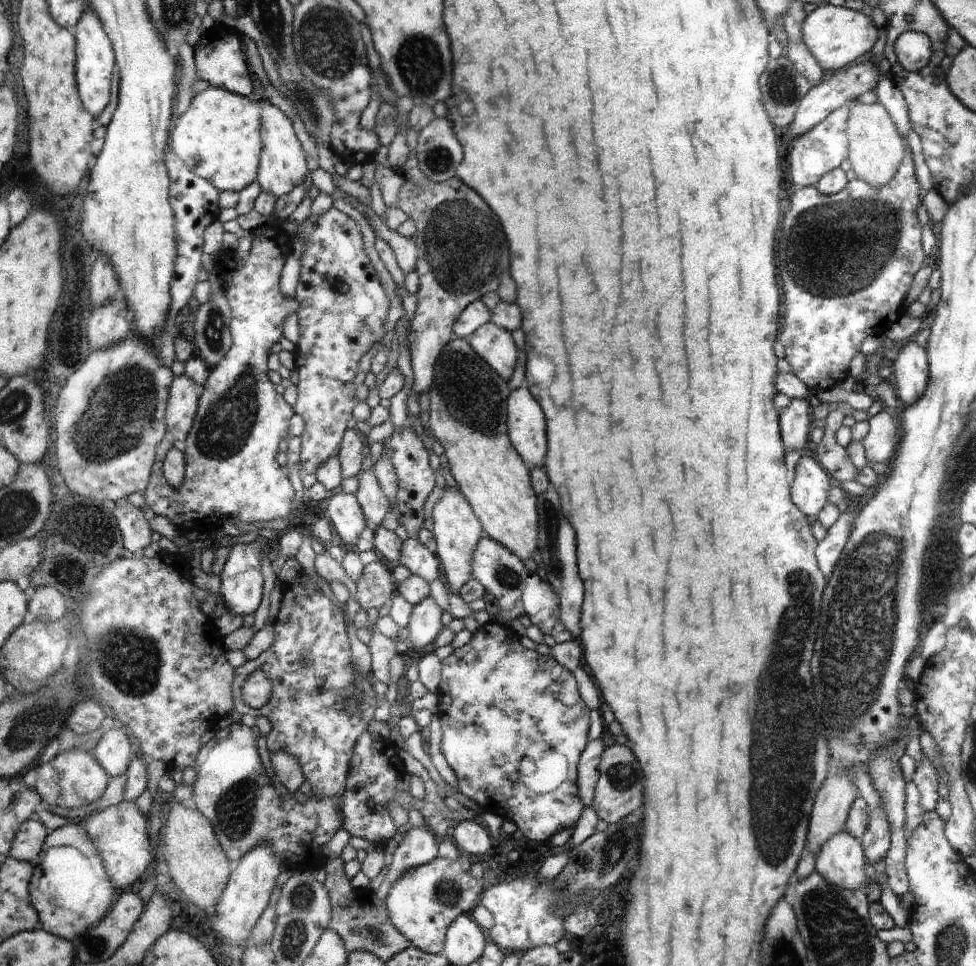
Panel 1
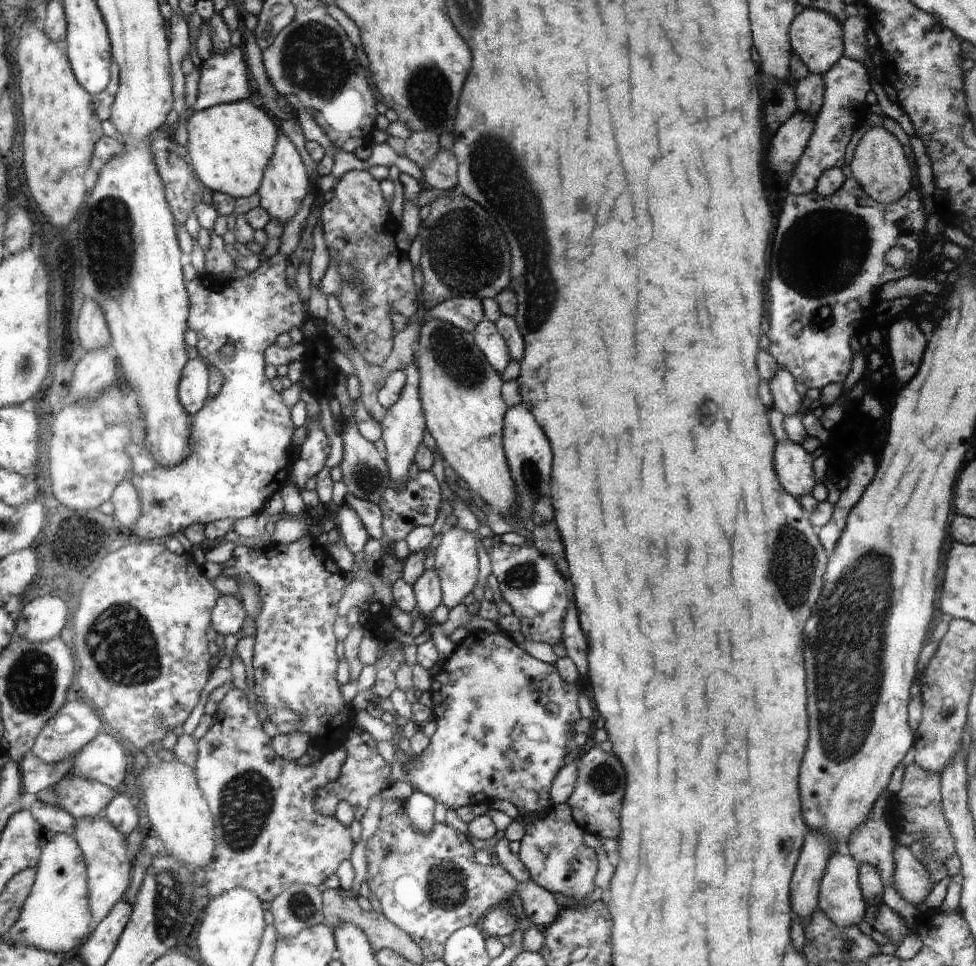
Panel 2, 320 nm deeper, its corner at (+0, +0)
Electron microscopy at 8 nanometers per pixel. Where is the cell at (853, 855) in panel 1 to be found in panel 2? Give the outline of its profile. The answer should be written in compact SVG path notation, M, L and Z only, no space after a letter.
M835 849L825 868L825 876L820 886L820 908L839 927L852 928L861 925L865 919L867 901L860 885L860 864L852 855L842 855Z

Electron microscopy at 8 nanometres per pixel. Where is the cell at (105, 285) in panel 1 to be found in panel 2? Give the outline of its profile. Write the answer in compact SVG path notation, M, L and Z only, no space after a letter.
M86 300L82 304L80 316L76 320L76 330L80 336L80 344L84 350L96 350L96 348L108 348L110 346L110 334L106 328L106 320L102 318L102 312L96 302Z

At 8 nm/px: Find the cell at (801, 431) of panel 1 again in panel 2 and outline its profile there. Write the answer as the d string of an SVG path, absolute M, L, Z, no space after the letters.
M780 367L768 383L773 396L773 406L784 416L796 414L795 411L801 403L802 396L796 392L795 383L793 374L784 367Z

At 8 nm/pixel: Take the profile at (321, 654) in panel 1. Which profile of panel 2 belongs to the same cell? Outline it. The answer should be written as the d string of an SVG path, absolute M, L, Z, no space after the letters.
M308 535L288 544L271 543L253 548L238 543L230 559L223 562L222 574L232 577L238 583L252 583L258 588L260 606L255 618L257 631L252 660L253 693L264 704L268 721L272 721L280 733L306 733L310 744L330 752L344 746L347 732L356 726L352 703L344 704L334 678L338 670L338 658L334 652L336 638L332 634L332 626L336 620L338 602L346 586L344 576L347 572L337 566L326 548Z

